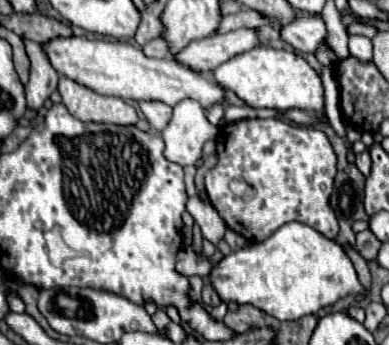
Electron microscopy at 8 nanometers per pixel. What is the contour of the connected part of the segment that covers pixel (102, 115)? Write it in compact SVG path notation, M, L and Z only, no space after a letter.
M59 77L59 93L63 97L63 105L69 113L81 121L95 123L113 123L113 125L137 125L135 109L125 103L121 97L99 95L71 79Z

